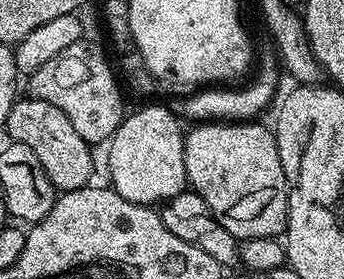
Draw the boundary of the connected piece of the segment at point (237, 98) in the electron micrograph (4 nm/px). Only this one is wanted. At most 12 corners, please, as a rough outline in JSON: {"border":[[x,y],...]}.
{"border":[[258,56],[236,95],[231,85],[203,85],[170,100],[195,125],[255,121],[280,94],[281,60]]}

